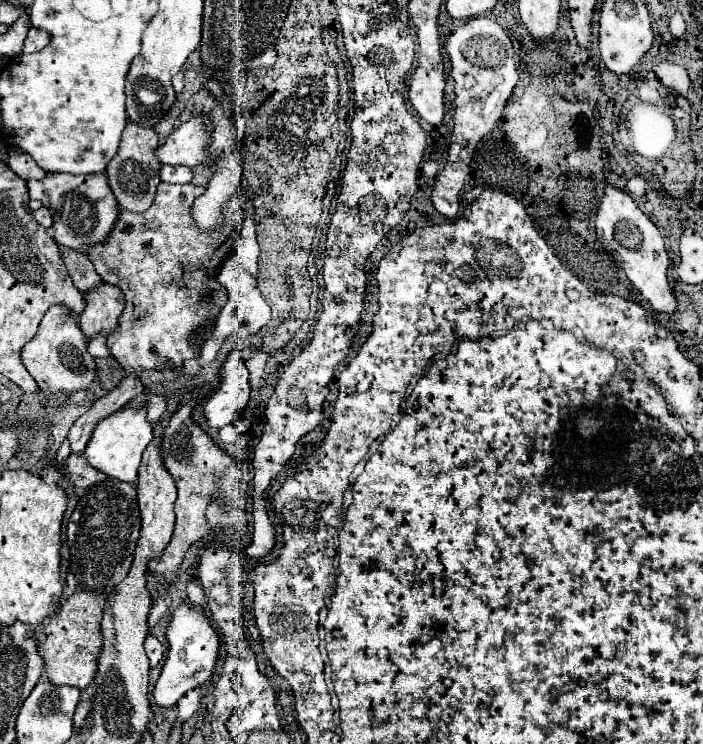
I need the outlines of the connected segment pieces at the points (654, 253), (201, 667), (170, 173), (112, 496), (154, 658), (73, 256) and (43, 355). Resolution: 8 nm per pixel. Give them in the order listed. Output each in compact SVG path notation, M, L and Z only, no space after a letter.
M607 184L603 190L601 202L595 206L595 238L605 248L605 252L613 252L613 260L623 268L633 286L649 300L651 308L657 312L675 312L677 300L667 280L669 254L665 250L665 242L661 238L657 226L645 216L635 200L625 194L621 188Z
M181 604L173 612L165 636L169 640L169 652L167 652L163 670L159 674L159 680L155 682L153 698L159 706L175 706L177 700L187 690L197 688L211 678L215 670L215 662L217 662L219 638L217 638L217 632L211 628L207 616L201 612L201 608L193 604Z
M165 164L159 172L161 180L163 182L169 182L169 184L187 184L193 180L193 170L189 166L169 166Z
M105 480L85 490L67 524L67 544L71 550L65 604L59 614L49 618L37 636L37 650L43 658L47 678L53 686L75 686L85 690L97 674L97 656L103 646L101 620L111 590L127 576L139 540L139 508L135 484Z
M147 636L147 640L145 640L145 652L147 652L147 656L149 656L149 662L151 664L159 664L159 660L161 660L161 656L163 656L163 644L155 638L155 636Z
M63 248L61 254L63 254L65 266L67 266L69 274L71 274L73 284L75 284L83 294L95 290L95 286L99 286L99 284L103 282L99 274L95 276L95 268L93 268L93 264L89 262L87 254L79 254L79 252L67 250L67 248Z
M53 306L47 310L37 336L23 348L21 360L27 372L39 384L41 394L69 394L75 390L87 388L95 380L95 362L93 356L87 352L87 342L83 332L77 326L77 320L69 318L69 310L65 306Z

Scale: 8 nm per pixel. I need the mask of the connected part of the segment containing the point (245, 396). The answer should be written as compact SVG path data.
M231 352L225 360L225 364L219 370L221 382L219 388L213 390L205 404L203 404L203 414L207 418L207 424L215 430L233 424L239 412L247 406L249 402L249 372L245 360Z

